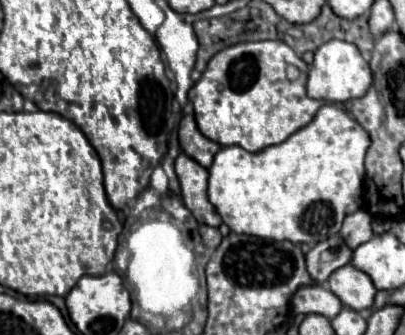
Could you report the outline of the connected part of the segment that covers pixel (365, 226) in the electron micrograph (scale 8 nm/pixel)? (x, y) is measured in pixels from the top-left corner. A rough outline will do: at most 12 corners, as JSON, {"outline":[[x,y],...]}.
{"outline":[[367,209],[347,215],[339,235],[351,249],[373,237]]}

